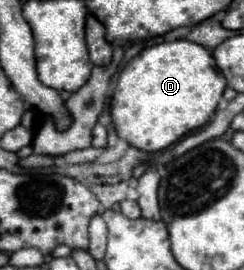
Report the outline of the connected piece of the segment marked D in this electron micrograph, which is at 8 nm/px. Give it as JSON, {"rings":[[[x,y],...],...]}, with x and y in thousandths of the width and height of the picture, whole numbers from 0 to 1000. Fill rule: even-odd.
{"rings":[[[713,148],[590,178],[484,274],[451,378],[459,452],[492,511],[590,563],[656,563],[770,489],[836,467],[926,326],[877,207],[779,148]]]}

